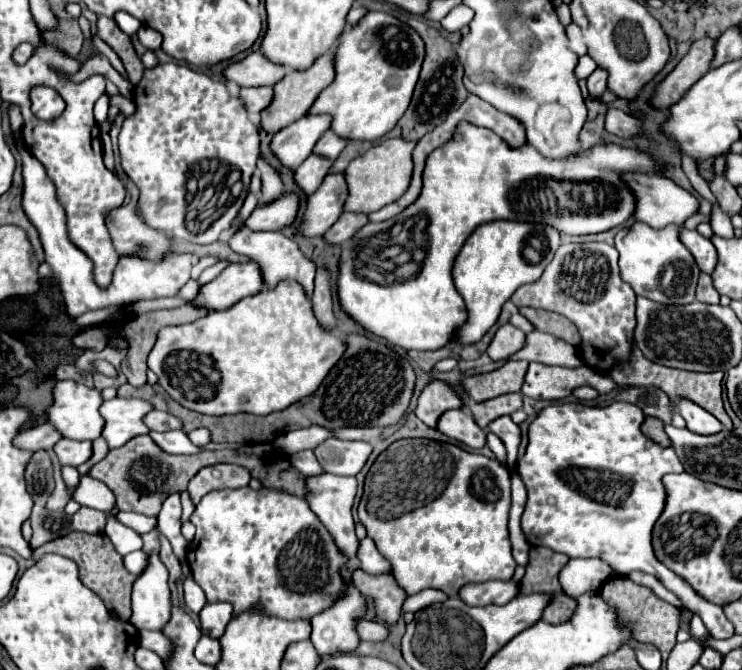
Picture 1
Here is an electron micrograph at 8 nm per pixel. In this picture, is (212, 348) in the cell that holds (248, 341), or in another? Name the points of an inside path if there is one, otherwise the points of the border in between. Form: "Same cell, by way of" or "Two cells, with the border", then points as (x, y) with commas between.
Same cell, by way of (228, 357)

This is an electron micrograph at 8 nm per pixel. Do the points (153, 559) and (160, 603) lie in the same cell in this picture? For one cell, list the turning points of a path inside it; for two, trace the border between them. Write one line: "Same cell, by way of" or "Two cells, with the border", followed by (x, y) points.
Same cell, by way of (154, 581)

